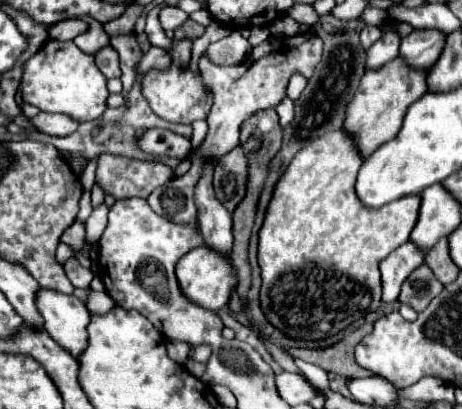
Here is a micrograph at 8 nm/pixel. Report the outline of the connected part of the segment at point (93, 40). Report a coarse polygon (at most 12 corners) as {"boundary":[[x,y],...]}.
{"boundary":[[90,17],[86,33],[74,43],[85,53],[95,54],[110,43],[103,25]]}

